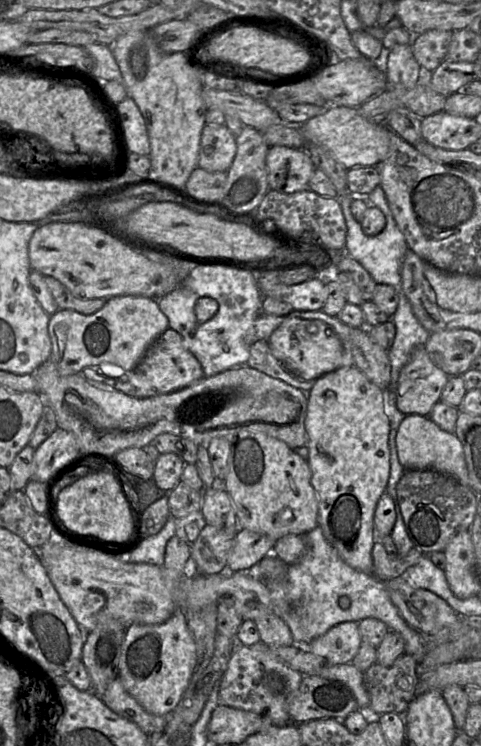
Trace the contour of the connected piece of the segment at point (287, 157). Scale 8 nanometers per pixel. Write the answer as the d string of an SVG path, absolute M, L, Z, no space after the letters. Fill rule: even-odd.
M270 146L266 155L266 167L270 189L282 193L307 190L316 169L305 149L287 146Z

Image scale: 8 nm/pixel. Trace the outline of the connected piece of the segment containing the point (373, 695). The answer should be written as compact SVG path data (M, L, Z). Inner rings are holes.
M404 653L389 667L374 663L364 672L370 696L368 714L380 716L394 712L403 716L417 696L418 662Z

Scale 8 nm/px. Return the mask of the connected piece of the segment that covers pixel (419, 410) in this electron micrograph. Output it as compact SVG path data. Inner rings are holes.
M425 346L417 347L402 368L394 390L394 402L405 415L428 416L450 376L430 358Z

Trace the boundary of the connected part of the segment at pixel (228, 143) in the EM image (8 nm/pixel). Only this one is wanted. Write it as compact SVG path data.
M205 124L198 153L198 167L208 172L226 172L236 155L236 137L225 124Z

